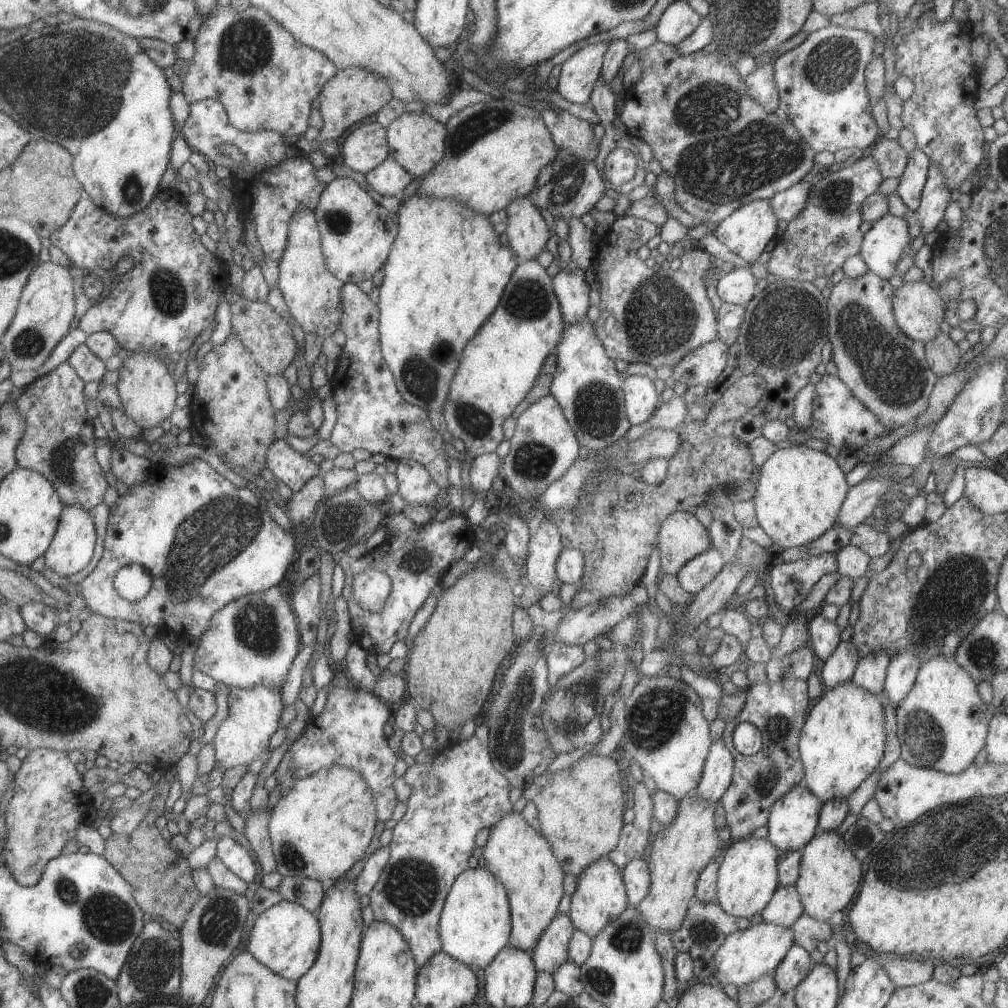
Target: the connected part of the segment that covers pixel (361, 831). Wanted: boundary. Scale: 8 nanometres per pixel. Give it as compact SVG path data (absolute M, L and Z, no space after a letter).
M332 765L297 779L269 815L277 871L284 877L306 877L324 884L345 876L360 859L367 858L377 820L374 795L357 770Z

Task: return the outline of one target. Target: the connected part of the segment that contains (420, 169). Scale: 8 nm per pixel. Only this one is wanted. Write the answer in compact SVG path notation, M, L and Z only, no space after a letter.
M405 110L387 128L389 156L402 165L414 179L426 176L444 156L446 133L446 125L438 122L428 113L408 113Z

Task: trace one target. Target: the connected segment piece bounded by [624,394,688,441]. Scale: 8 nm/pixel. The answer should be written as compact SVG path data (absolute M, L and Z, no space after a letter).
M674 394L664 402L657 411L641 425L632 425L626 436L625 441L631 441L642 436L646 431L653 428L662 427L663 429L678 429L686 420L688 407L683 395Z

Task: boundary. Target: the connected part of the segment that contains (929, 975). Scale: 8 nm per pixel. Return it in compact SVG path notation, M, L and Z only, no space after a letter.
M888 955L881 956L879 962L898 987L911 987L925 983L933 978L933 970L935 969L932 959L911 961L899 956Z

